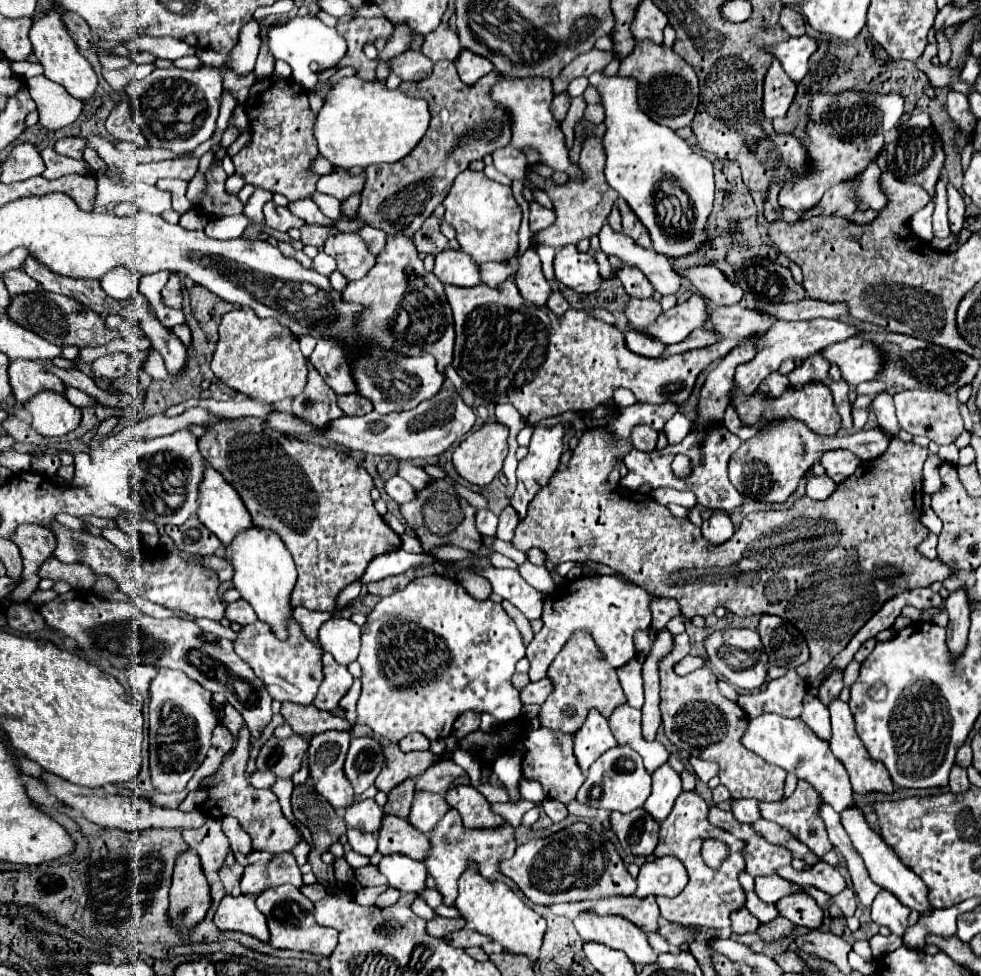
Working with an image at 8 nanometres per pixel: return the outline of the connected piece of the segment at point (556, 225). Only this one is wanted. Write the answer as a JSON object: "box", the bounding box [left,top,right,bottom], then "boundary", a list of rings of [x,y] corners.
{"box":[527,138,619,248],"boundary":[[[587,138],[583,142],[583,150],[581,150],[581,158],[579,158],[579,168],[583,170],[583,176],[585,176],[585,184],[581,184],[581,188],[557,186],[557,184],[553,184],[551,178],[545,180],[541,176],[527,174],[531,184],[535,184],[537,188],[547,192],[547,196],[553,202],[553,210],[555,210],[553,226],[549,226],[549,230],[541,230],[539,234],[535,234],[533,240],[537,244],[561,248],[567,244],[577,244],[583,238],[591,238],[601,230],[607,214],[611,212],[611,208],[619,196],[619,194],[615,194],[615,190],[611,190],[611,186],[607,186],[607,182],[603,178],[603,162],[605,162],[605,152],[603,152],[601,140],[599,138]]]}

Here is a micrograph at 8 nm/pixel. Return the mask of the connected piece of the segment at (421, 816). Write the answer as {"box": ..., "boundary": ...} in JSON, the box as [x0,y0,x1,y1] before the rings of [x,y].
{"box":[409,790,449,834],"boundary":[[[415,790],[413,802],[411,802],[411,812],[409,812],[409,822],[429,834],[433,830],[433,826],[439,822],[439,818],[449,810],[445,798],[441,794],[433,794],[433,792],[425,792],[425,790]]]}

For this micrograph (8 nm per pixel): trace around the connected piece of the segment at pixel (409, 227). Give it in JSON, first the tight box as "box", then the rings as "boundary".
{"box":[355,60,511,238],"boundary":[[[439,60],[425,80],[401,82],[399,90],[407,96],[427,100],[431,106],[431,124],[419,146],[415,146],[407,158],[387,166],[367,168],[367,182],[361,192],[359,214],[355,220],[381,228],[387,236],[399,232],[411,238],[443,202],[451,182],[469,166],[469,162],[483,160],[483,156],[507,146],[511,140],[511,124],[507,124],[509,116],[495,106],[489,96],[489,88],[495,80],[495,74],[487,74],[475,82],[475,86],[467,86],[459,80],[453,62]]]}

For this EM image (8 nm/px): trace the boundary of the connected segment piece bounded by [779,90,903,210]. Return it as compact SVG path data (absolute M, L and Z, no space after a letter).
M841 92L841 94L815 94L809 108L809 160L811 172L805 178L793 178L779 192L779 204L791 210L811 210L819 204L823 192L841 182L857 176L873 162L883 148L885 132L889 132L903 116L901 94L865 94L865 92Z

